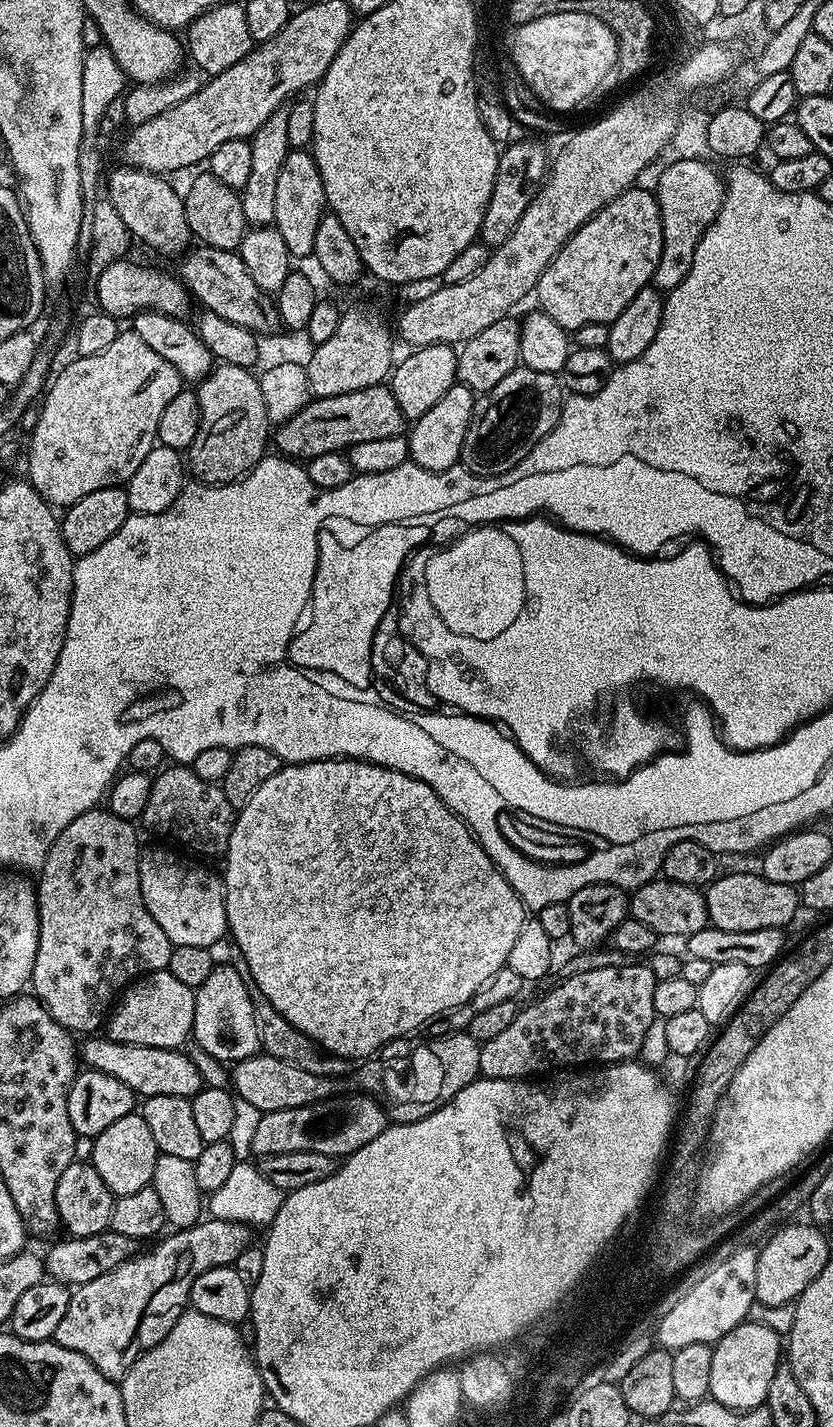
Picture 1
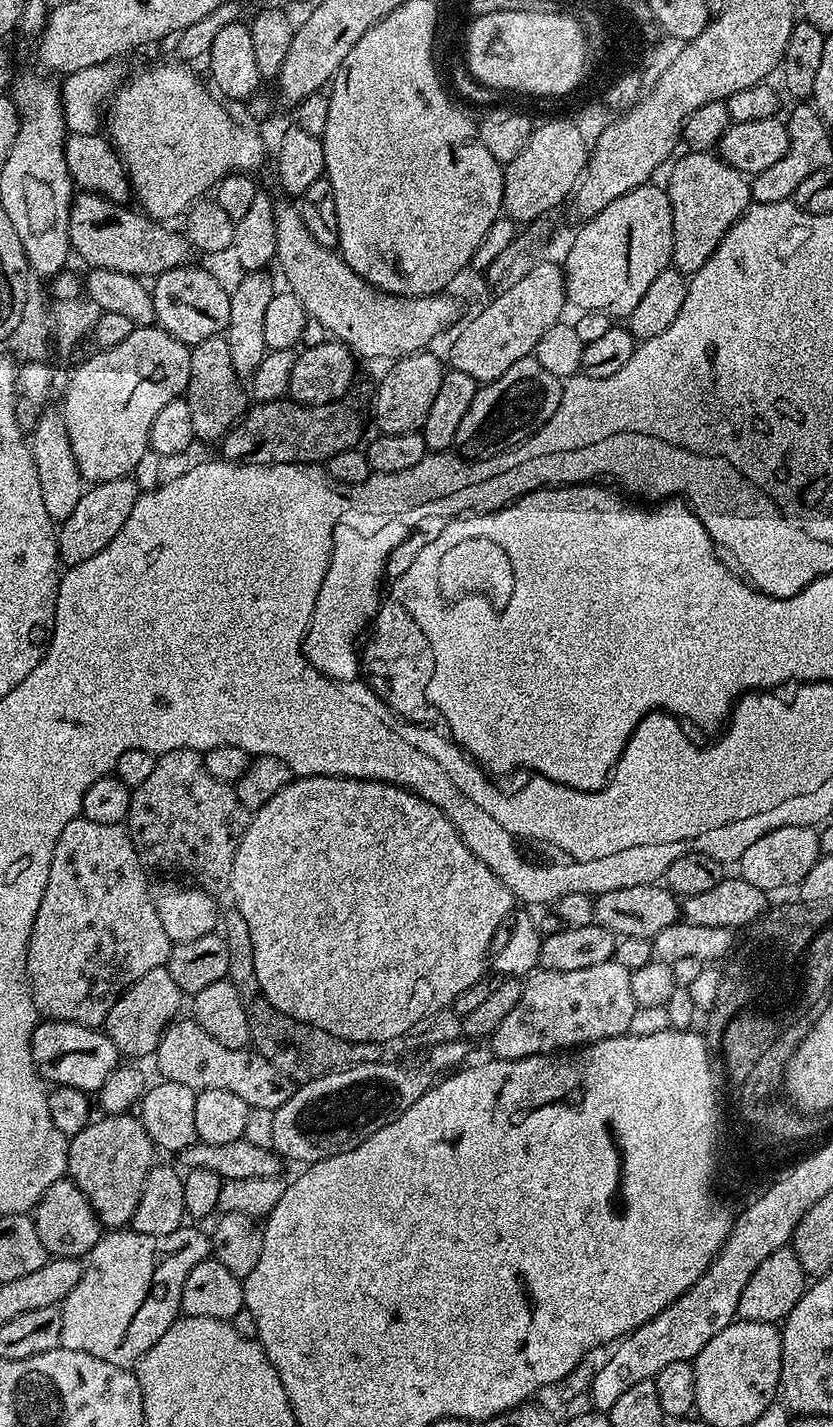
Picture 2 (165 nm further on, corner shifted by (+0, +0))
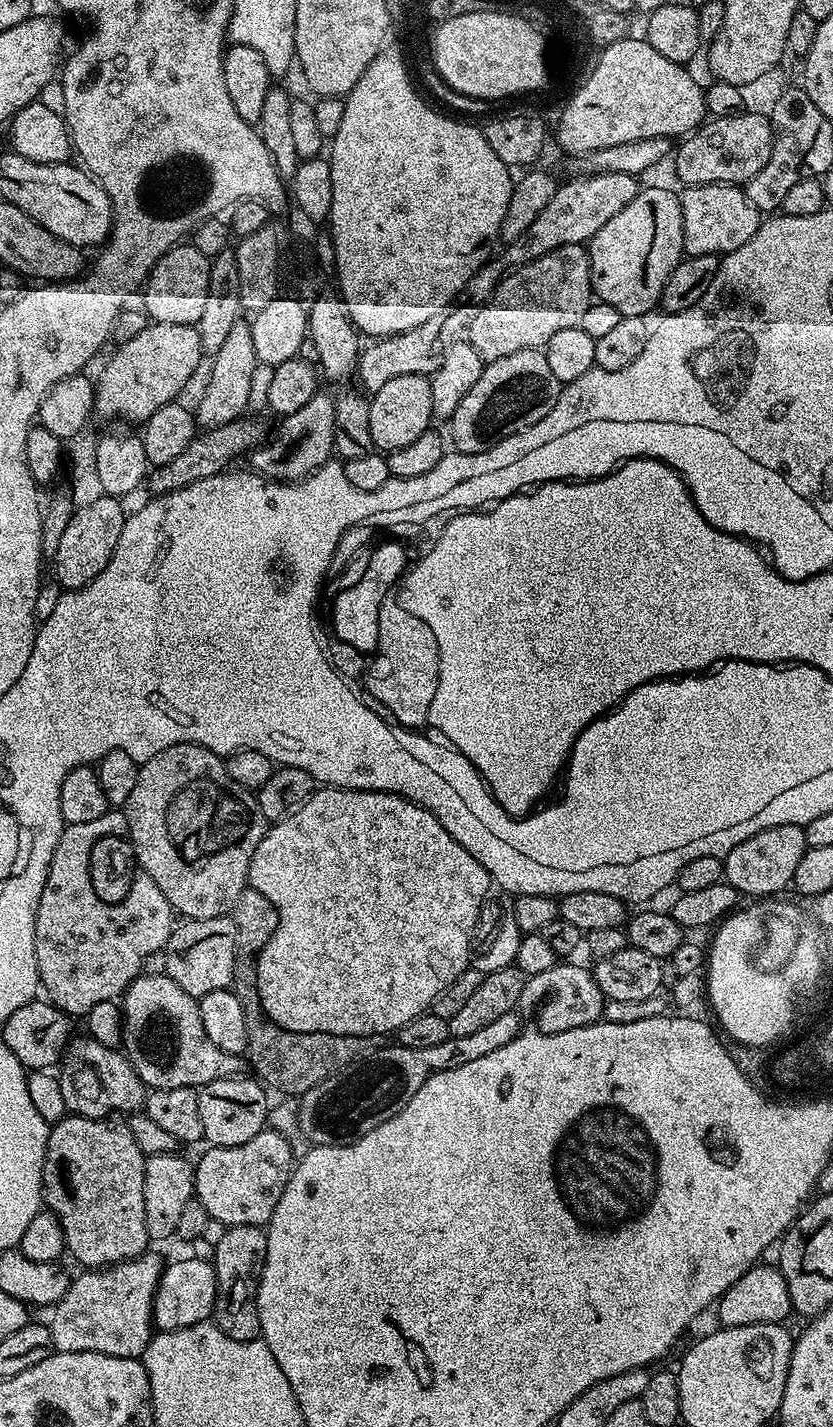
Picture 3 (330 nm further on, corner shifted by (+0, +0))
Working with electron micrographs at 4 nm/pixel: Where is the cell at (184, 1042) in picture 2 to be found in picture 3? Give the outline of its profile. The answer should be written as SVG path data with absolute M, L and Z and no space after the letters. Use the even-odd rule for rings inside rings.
M141 974L136 981L124 991L122 997L122 1048L126 1053L138 1078L145 1088L195 1088L221 1080L227 1076L237 1075L241 1071L240 1056L232 1056L226 1050L218 1050L214 1042L210 1042L205 1028L202 1027L200 1005L197 997L186 994L182 986L178 986L166 975L150 976Z

